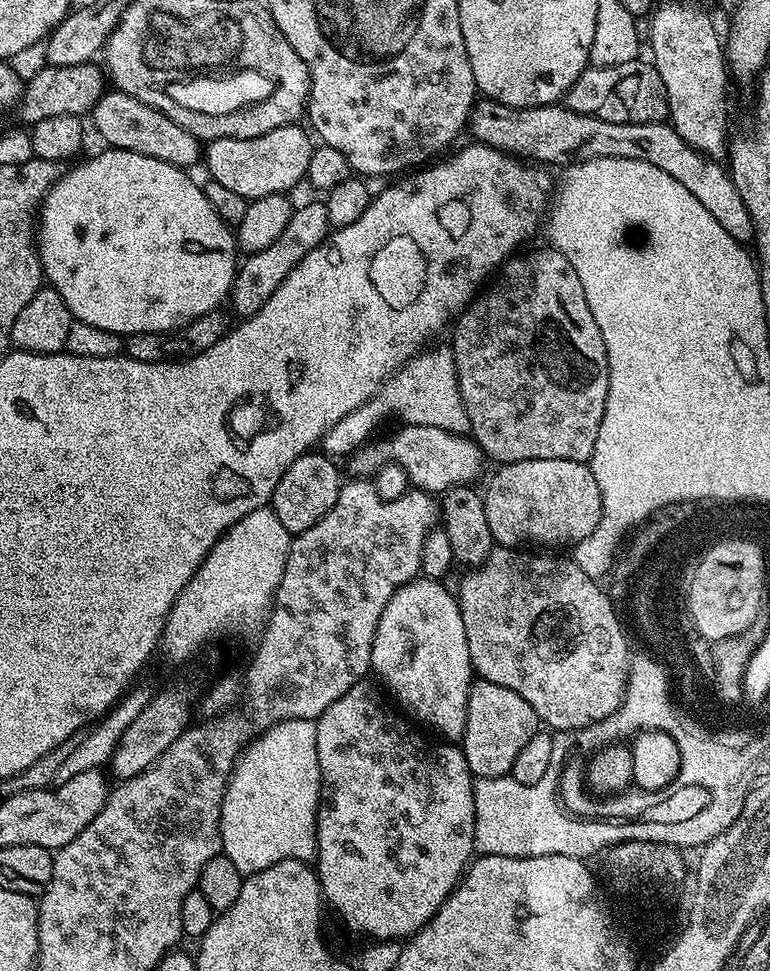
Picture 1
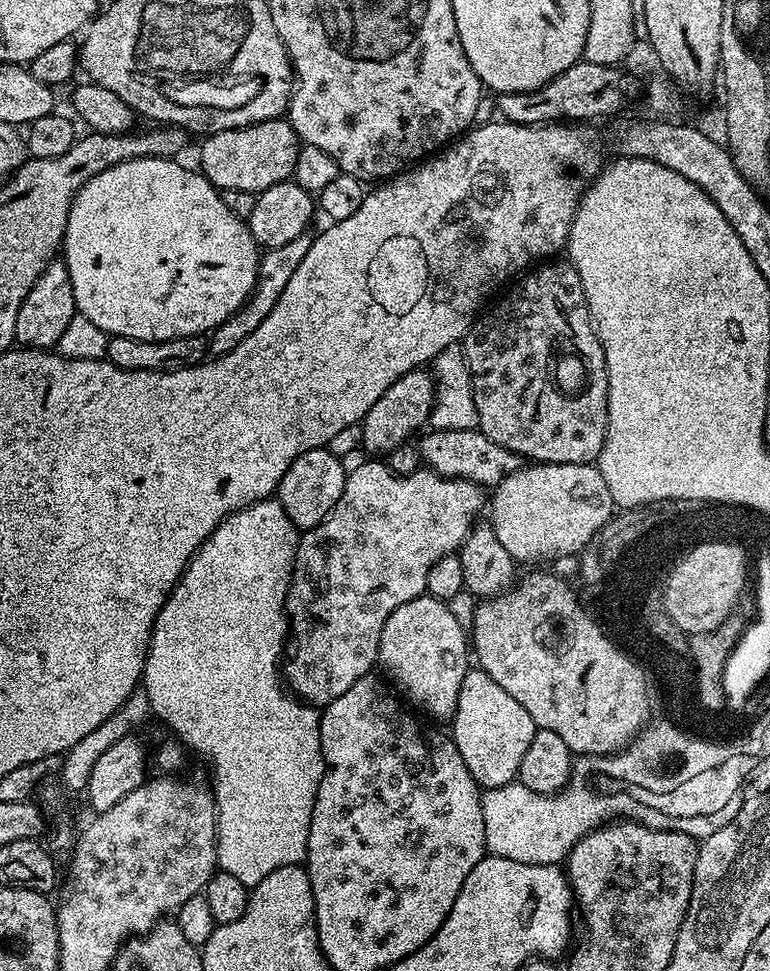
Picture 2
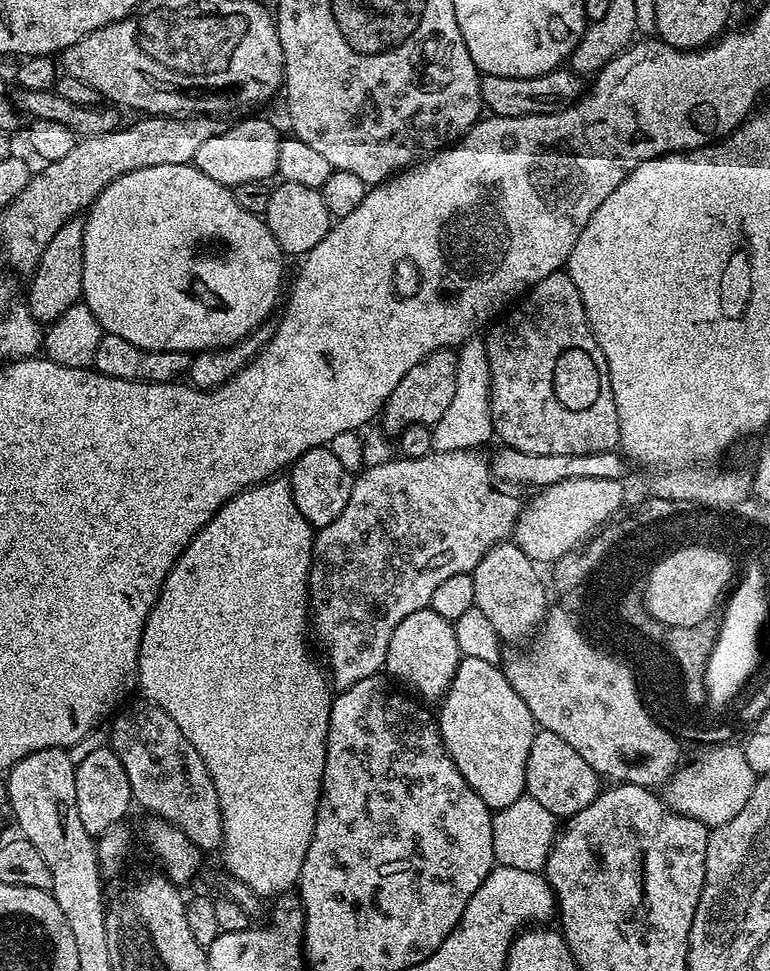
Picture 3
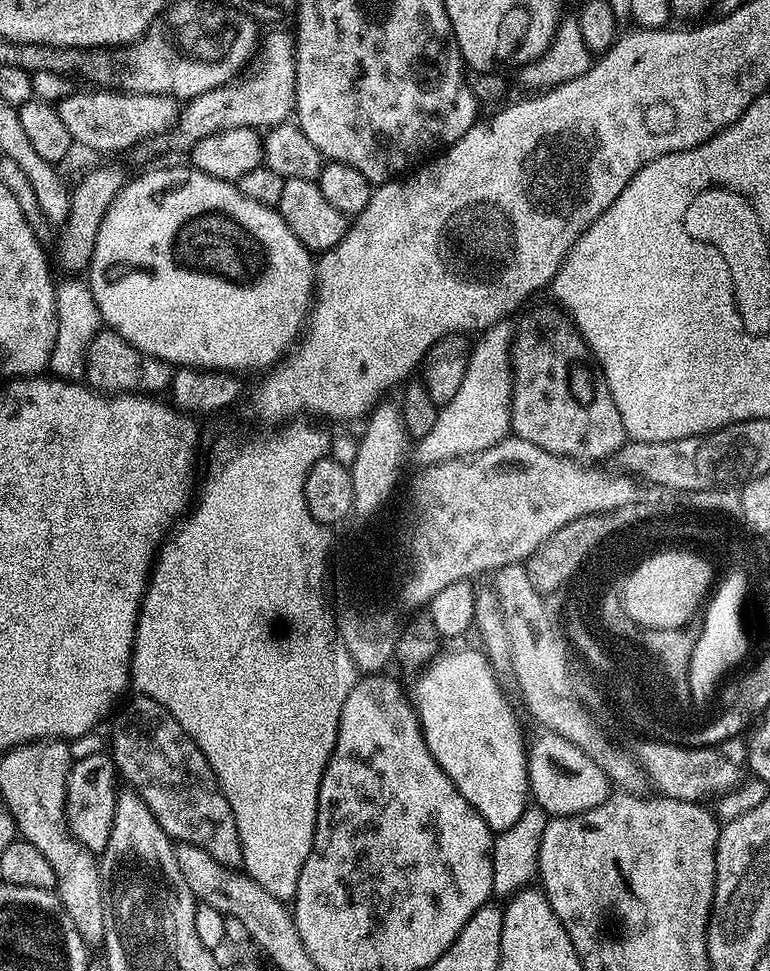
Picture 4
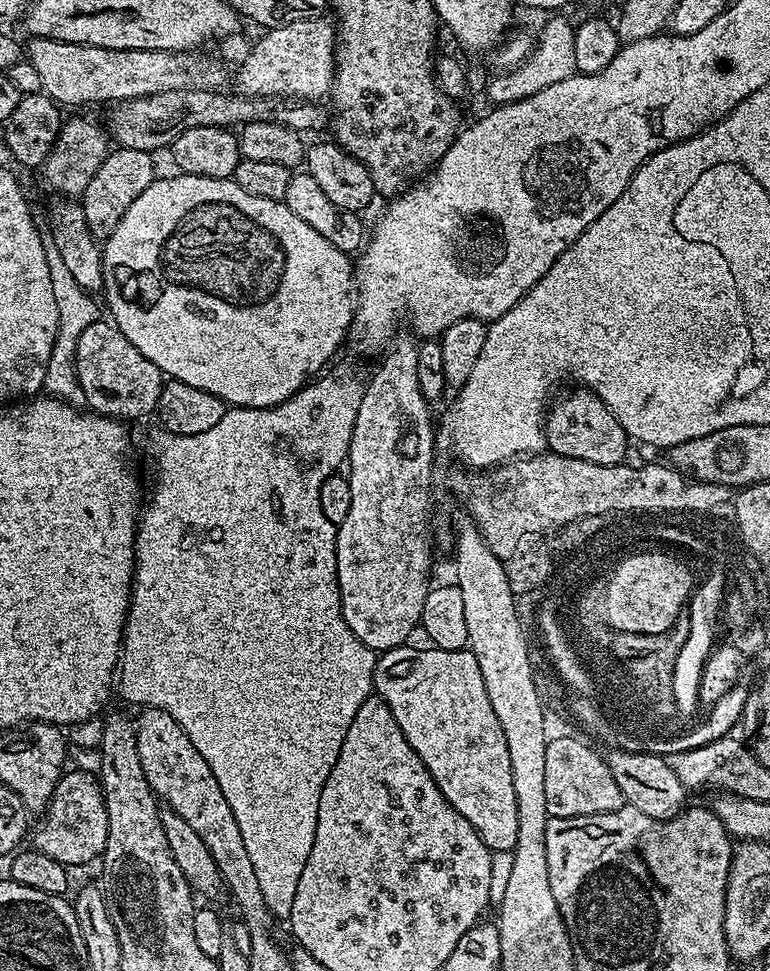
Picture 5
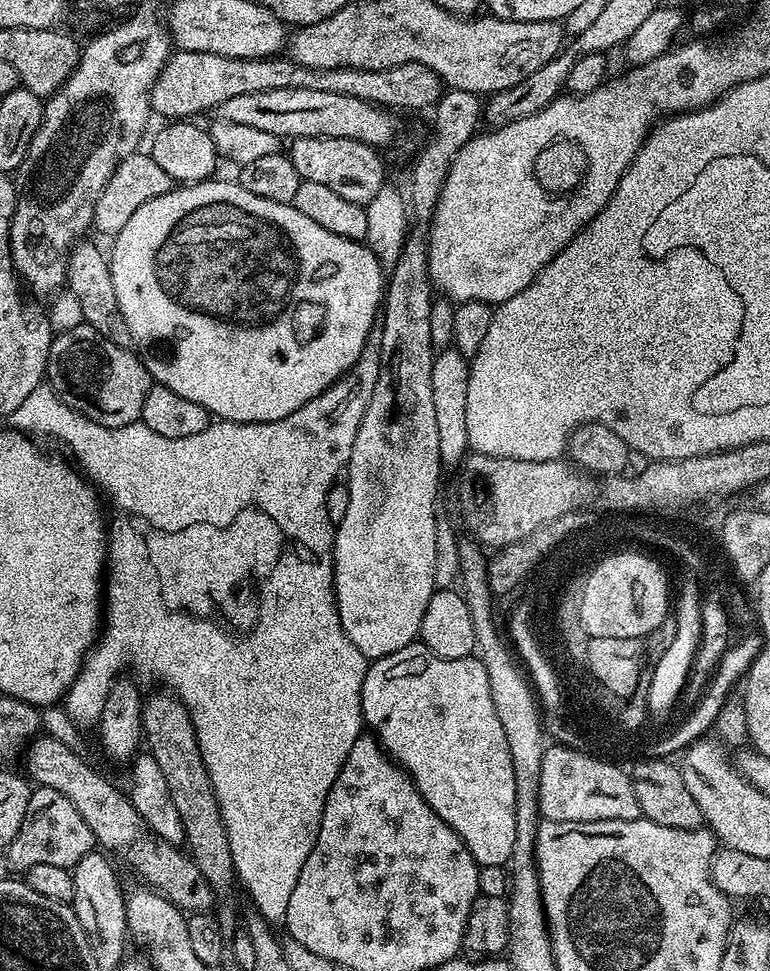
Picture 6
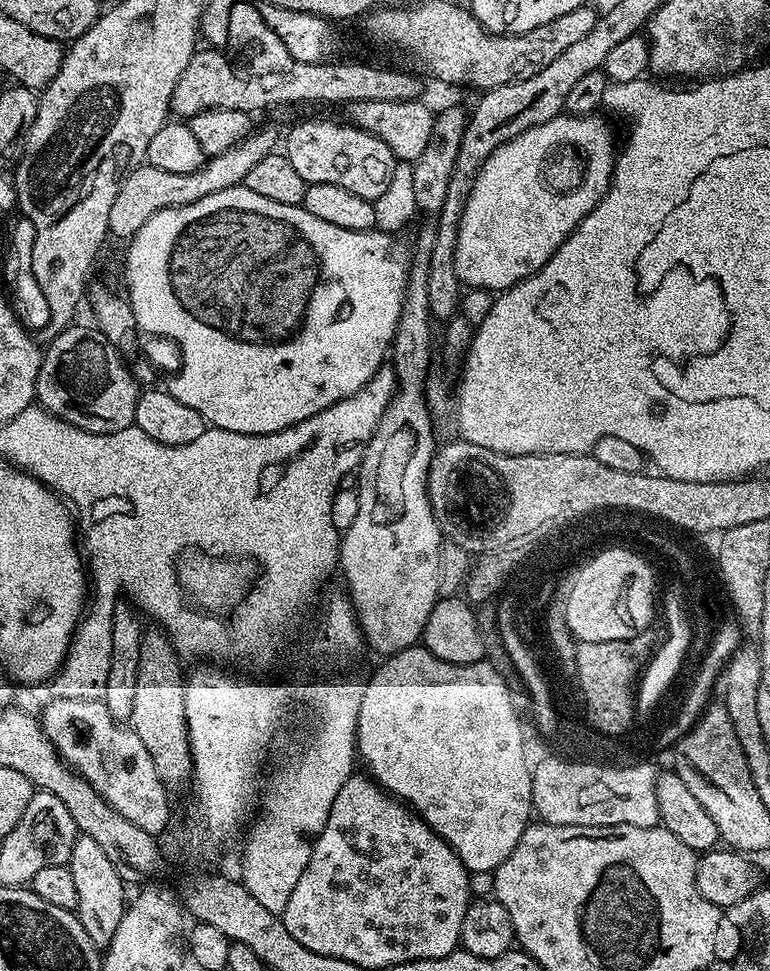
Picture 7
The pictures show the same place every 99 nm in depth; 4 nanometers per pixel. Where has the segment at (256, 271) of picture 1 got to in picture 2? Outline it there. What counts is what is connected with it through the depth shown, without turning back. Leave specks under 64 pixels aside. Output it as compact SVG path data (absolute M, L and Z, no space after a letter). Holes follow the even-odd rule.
M305 234L294 238L294 242L286 242L286 246L281 248L269 248L261 255L258 274L256 275L256 285L252 295L226 323L218 326L210 333L208 352L213 357L232 352L234 346L238 346L238 342L250 338L250 334L254 334L254 330L258 330L259 324L270 315L270 310L274 310L278 298L282 298L282 290L286 290L286 282L290 282L290 277L294 274L294 270L298 270L302 258L306 258L306 250L310 250L312 241L313 237Z

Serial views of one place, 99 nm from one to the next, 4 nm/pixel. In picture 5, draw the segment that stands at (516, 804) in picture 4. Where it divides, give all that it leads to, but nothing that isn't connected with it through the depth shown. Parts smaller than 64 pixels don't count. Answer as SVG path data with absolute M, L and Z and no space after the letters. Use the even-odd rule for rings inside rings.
M431 646L412 647L392 648L377 659L372 679L375 695L386 702L390 714L394 714L394 722L406 734L406 742L422 758L450 806L478 830L478 838L486 842L492 853L511 853L514 842L518 842L518 798L514 798L510 750L506 750L506 734L498 726L498 714L490 706L486 682L482 682L482 670L478 670L478 658L474 658L471 650L451 652Z

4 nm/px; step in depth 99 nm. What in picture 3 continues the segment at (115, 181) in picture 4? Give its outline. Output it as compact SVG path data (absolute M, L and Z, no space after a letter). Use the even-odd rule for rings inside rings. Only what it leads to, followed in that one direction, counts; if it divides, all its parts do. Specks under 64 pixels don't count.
M73 218L67 220L50 238L42 258L36 264L36 271L31 273L32 285L28 288L28 313L41 324L53 324L70 306L81 303L84 291L82 290L82 270L84 269L84 220Z

